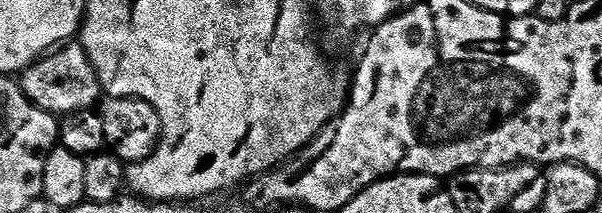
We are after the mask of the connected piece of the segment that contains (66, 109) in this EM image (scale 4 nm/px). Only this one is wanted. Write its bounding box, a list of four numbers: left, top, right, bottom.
[20,44,103,116]

